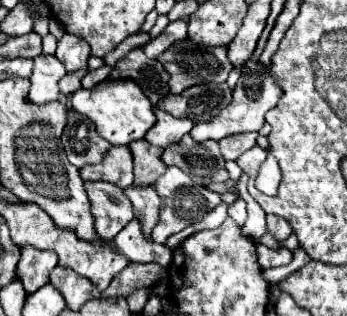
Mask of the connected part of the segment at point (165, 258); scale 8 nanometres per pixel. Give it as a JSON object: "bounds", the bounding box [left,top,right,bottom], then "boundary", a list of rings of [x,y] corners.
{"bounds":[116,220,172,268],"boundary":[[[132,220],[118,236],[116,236],[116,248],[128,256],[132,262],[156,262],[164,268],[170,266],[172,252],[166,246],[158,246],[154,242],[148,242],[140,230],[140,224]]]}

